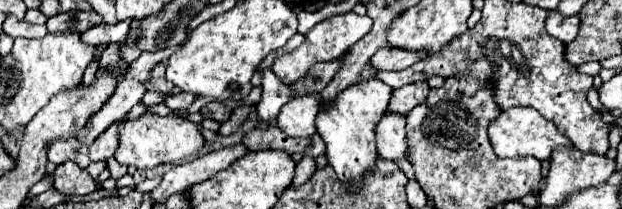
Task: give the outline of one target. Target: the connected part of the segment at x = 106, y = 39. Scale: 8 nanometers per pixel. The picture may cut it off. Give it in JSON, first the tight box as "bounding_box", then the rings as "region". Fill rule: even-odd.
{"bounding_box":[81,21,129,47],"region":[[[121,21],[121,23],[115,23],[115,25],[107,25],[107,23],[101,23],[89,31],[85,31],[81,35],[81,39],[93,47],[97,45],[107,45],[107,43],[113,43],[113,41],[123,41],[127,37],[127,31],[129,31],[129,21]]]}

